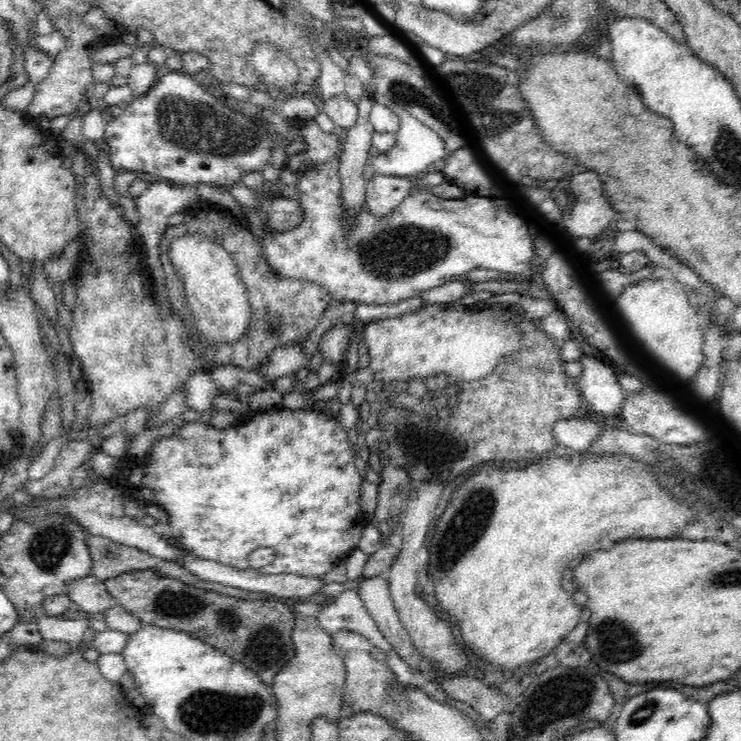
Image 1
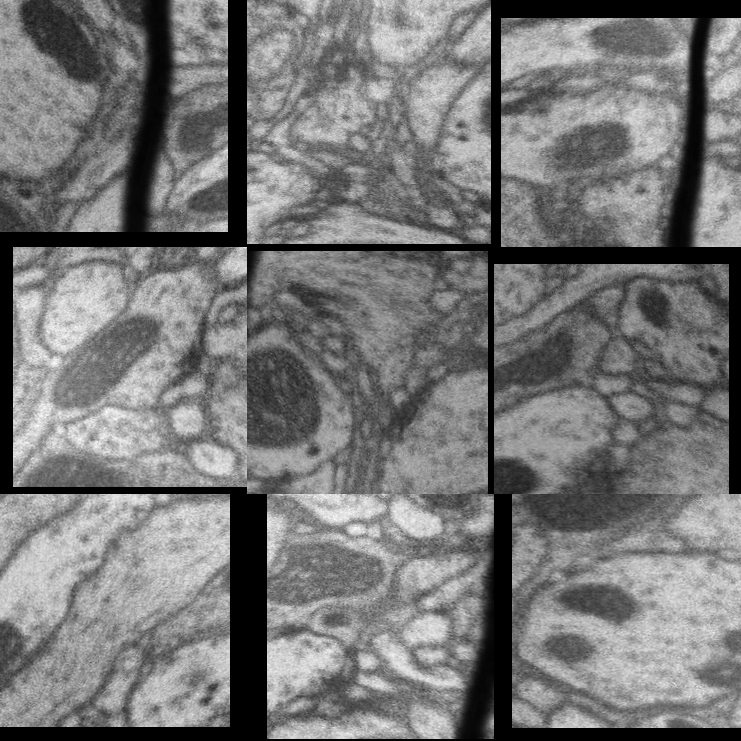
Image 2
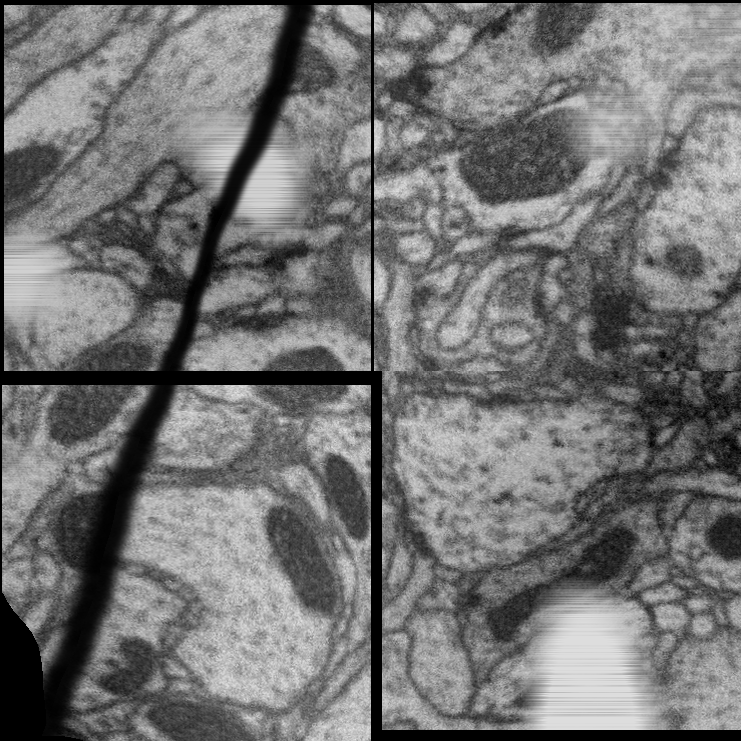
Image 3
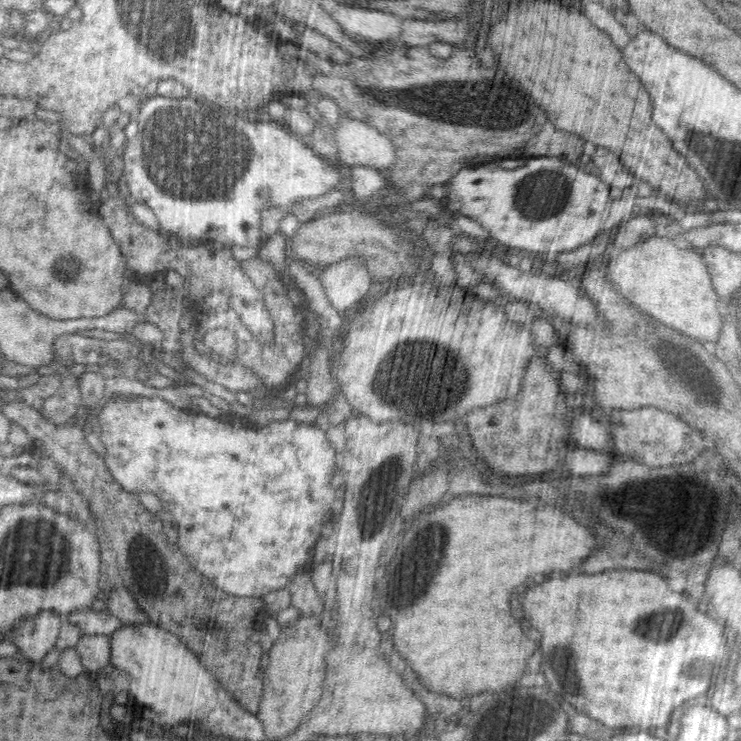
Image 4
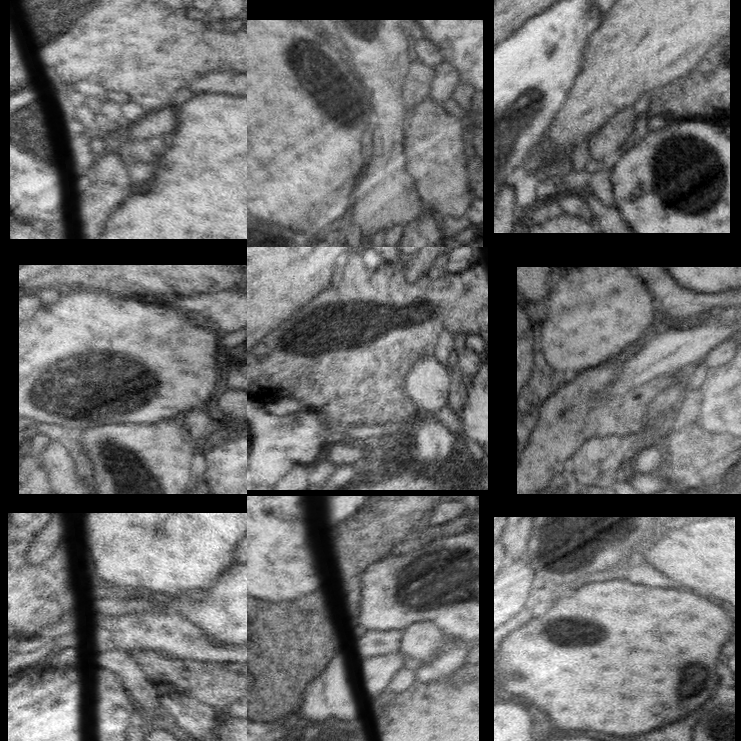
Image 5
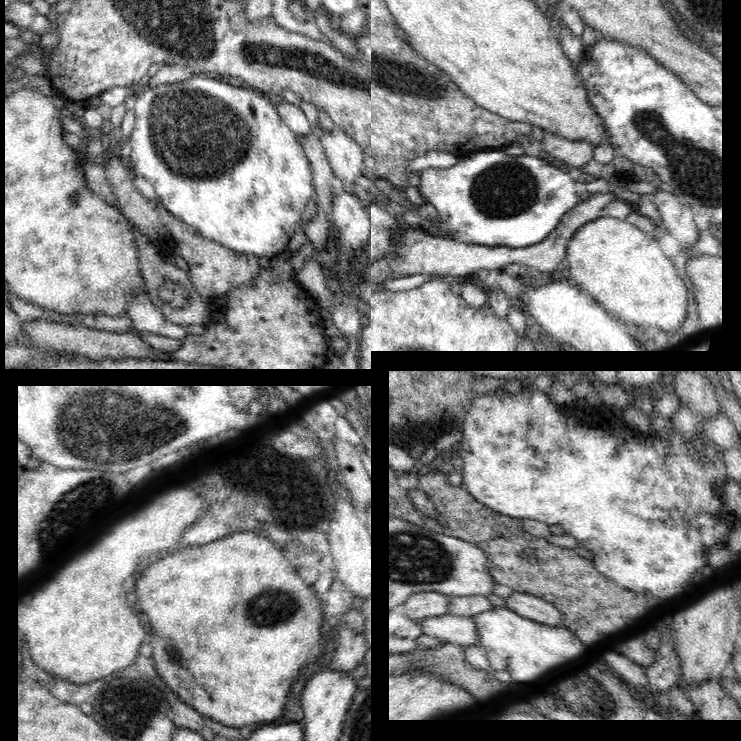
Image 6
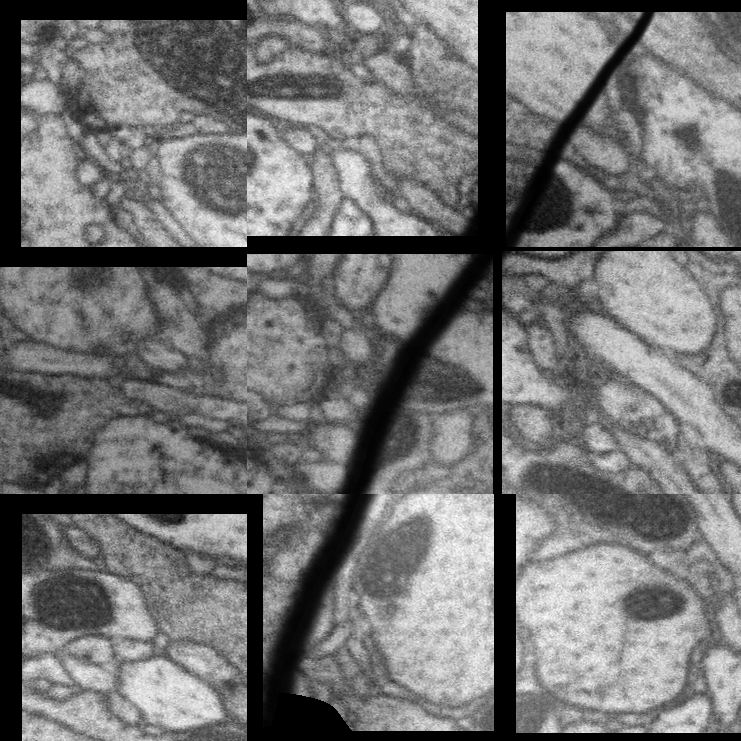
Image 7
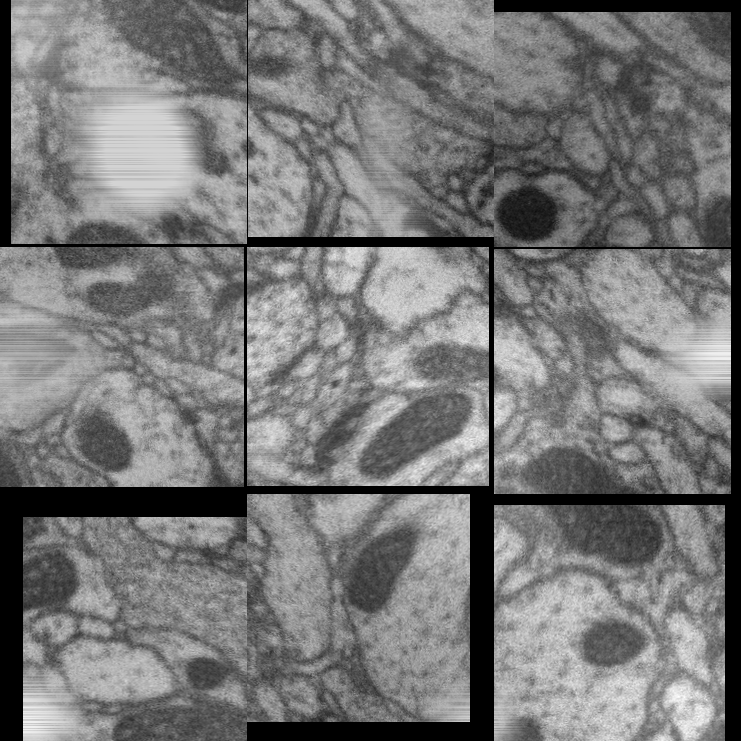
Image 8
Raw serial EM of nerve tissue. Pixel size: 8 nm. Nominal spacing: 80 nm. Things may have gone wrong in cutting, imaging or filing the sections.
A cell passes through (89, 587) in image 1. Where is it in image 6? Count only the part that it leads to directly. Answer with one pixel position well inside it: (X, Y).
(528, 606)

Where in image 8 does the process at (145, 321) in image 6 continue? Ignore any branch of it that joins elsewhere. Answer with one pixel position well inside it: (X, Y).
(162, 335)

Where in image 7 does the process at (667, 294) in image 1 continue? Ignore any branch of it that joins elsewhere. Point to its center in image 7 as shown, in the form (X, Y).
(645, 290)

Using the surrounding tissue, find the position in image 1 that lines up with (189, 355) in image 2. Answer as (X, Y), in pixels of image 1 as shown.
(589, 338)

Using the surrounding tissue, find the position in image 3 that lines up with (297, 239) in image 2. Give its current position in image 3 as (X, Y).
(616, 496)

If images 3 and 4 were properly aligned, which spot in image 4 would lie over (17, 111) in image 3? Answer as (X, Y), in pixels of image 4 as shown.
(736, 97)

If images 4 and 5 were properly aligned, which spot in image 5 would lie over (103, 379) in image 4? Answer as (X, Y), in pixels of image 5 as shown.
(117, 655)

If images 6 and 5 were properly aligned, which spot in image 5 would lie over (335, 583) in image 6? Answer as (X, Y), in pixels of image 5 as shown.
(517, 615)

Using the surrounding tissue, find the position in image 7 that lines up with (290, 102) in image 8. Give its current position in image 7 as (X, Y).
(307, 121)

